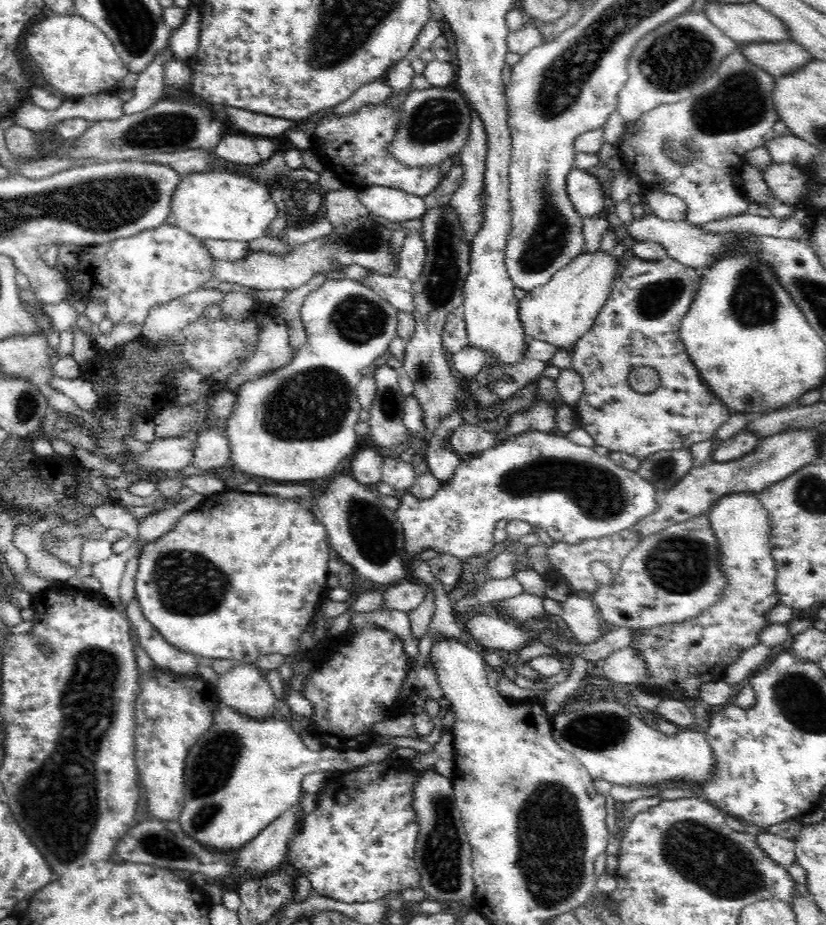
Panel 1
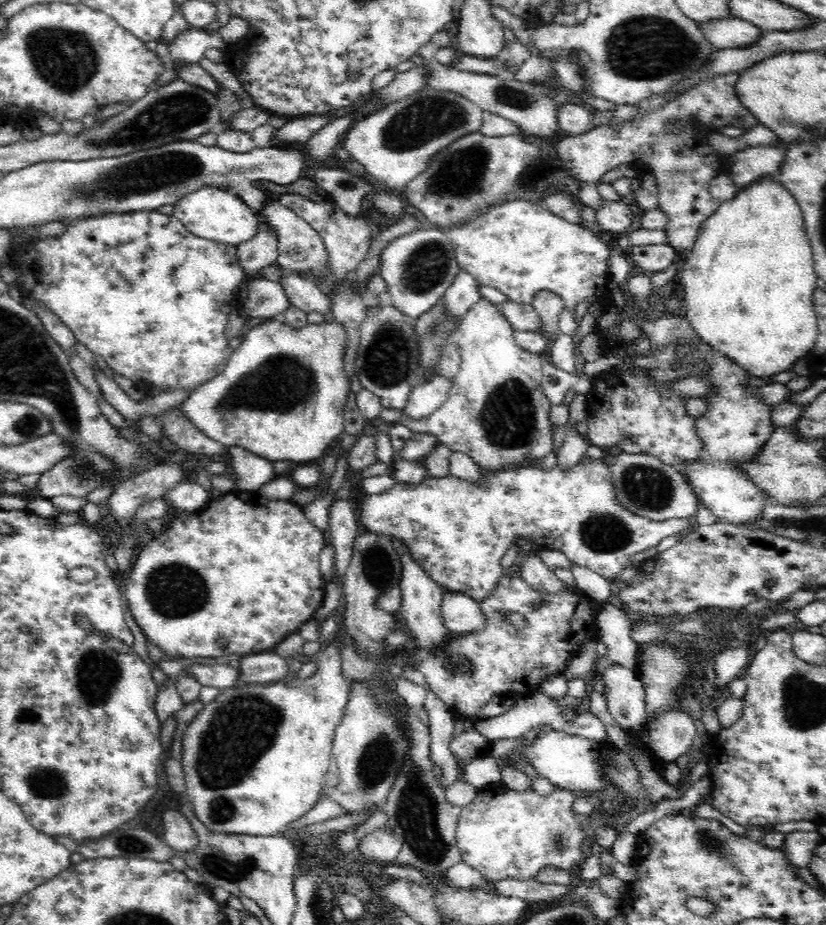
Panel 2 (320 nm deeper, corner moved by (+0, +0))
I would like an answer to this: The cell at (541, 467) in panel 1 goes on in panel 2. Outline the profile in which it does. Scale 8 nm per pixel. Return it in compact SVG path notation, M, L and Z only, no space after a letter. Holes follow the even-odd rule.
M584 456L583 460L572 470L560 469L558 466L552 470L545 470L541 466L541 463L538 463L531 466L514 467L511 470L489 472L488 475L485 475L484 483L470 483L456 476L451 476L450 474L445 478L428 477L420 483L406 484L397 482L395 486L392 486L390 490L383 494L368 495L366 497L364 502L362 502L362 509L360 510L360 522L362 522L364 528L370 532L375 532L380 536L399 538L404 542L404 545L409 548L409 554L414 558L414 561L418 562L434 581L452 593L464 593L470 596L474 601L478 601L479 604L493 593L498 581L509 572L502 568L500 562L502 558L506 556L506 552L508 552L510 545L513 544L513 540L516 537L536 541L536 544L540 545L540 548L558 550L577 566L584 566L596 572L596 574L600 574L600 576L603 576L606 580L612 581L616 580L616 574L620 574L620 572L629 566L629 559L632 559L634 555L650 551L651 548L658 546L658 544L660 544L664 538L668 538L668 536L678 534L681 538L692 530L692 524L690 524L690 520L686 518L668 518L668 520L662 520L662 522L660 522L644 518L643 516L636 516L628 512L616 501L616 491L614 491L614 487L612 487L612 475L608 467L606 467L604 460L599 459L593 462L586 456Z

